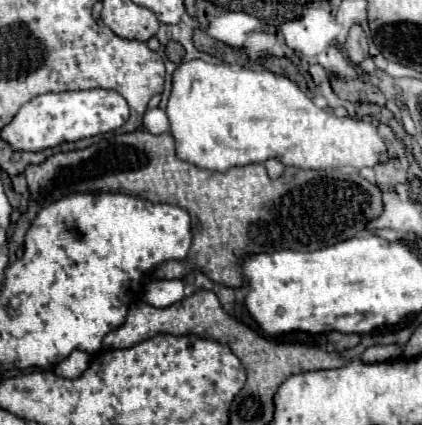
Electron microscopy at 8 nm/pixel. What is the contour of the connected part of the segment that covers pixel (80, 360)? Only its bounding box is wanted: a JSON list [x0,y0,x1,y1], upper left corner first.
[54,351,90,377]

